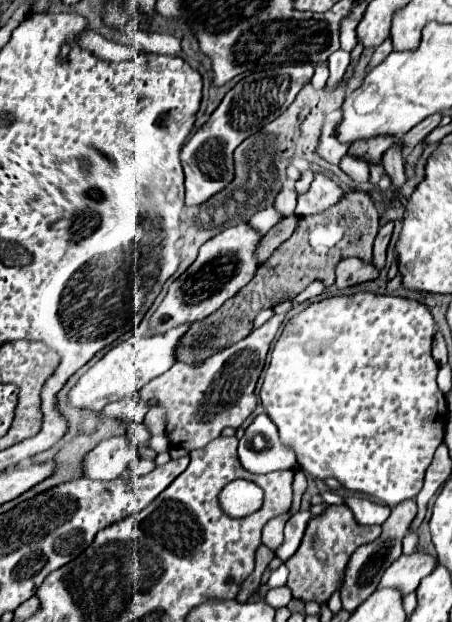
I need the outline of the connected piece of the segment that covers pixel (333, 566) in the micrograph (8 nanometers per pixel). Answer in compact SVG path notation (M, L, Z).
M327 506L321 514L313 516L305 528L299 550L285 562L285 566L289 568L287 586L291 588L293 596L305 602L307 600L317 600L319 604L327 602L329 596L337 590L341 572L349 562L351 554L361 544L375 540L379 534L381 534L381 526L357 524L353 512L347 506Z

